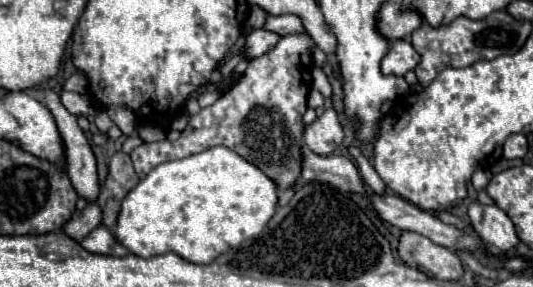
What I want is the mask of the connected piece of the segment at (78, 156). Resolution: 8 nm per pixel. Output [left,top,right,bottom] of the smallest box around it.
[46,90,98,200]

